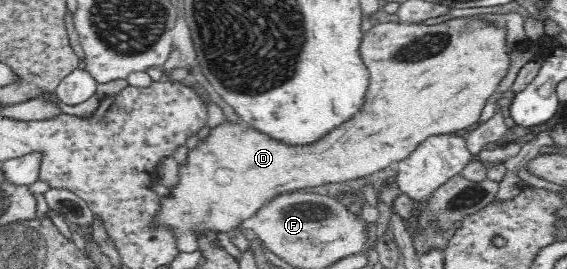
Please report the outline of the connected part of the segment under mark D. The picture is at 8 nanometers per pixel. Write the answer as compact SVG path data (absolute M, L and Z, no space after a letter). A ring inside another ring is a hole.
M454 18L436 26L423 26L417 23L394 22L378 23L376 21L369 23L365 30L360 46L357 48L361 63L367 68L370 78L368 80L368 90L364 96L364 106L362 110L358 110L356 118L348 118L346 122L342 122L340 126L336 126L334 130L330 130L330 134L324 134L322 138L318 138L318 142L310 142L306 146L290 146L284 142L278 142L276 138L270 138L268 134L262 134L250 126L246 126L244 122L236 122L236 120L224 120L218 125L212 127L204 138L198 139L196 146L189 148L184 163L178 163L178 181L168 187L168 194L159 195L159 207L157 213L154 213L154 220L150 222L150 229L167 229L173 234L173 239L177 250L180 253L194 252L198 247L198 233L206 234L207 231L215 233L230 232L237 233L240 225L265 204L267 200L274 198L282 193L290 191L300 191L304 188L312 188L330 184L331 182L344 182L346 180L360 179L363 177L374 178L379 170L394 167L396 162L406 158L422 141L425 141L431 134L444 134L454 132L477 122L486 104L487 98L496 92L501 79L506 74L510 63L509 53L506 45L507 31L499 28L498 24L481 22L473 20L473 18Z

